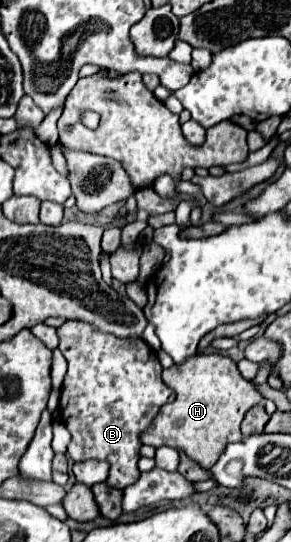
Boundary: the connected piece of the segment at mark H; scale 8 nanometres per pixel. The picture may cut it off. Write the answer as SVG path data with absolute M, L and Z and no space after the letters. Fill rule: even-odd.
M220 354L192 356L184 364L174 364L164 370L162 376L174 390L176 400L158 412L156 422L142 434L142 442L154 448L172 446L200 466L212 468L224 450L224 444L242 440L242 418L254 404L262 402L262 394L240 374L236 362Z

